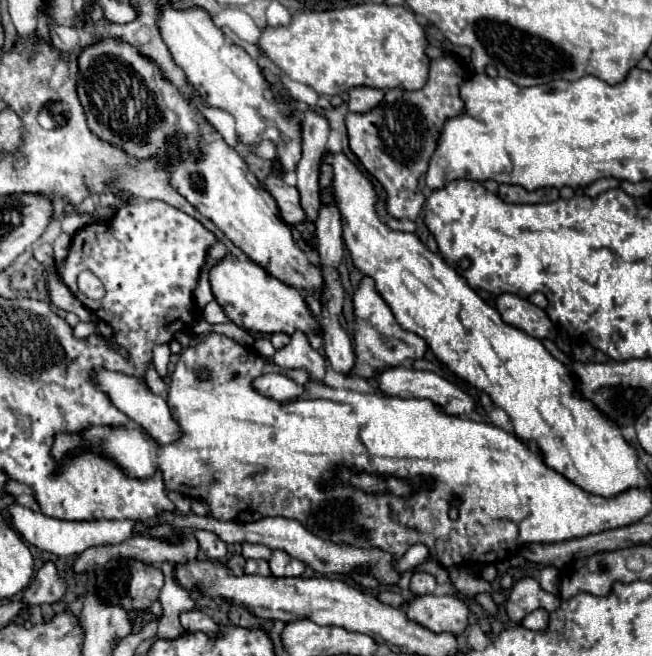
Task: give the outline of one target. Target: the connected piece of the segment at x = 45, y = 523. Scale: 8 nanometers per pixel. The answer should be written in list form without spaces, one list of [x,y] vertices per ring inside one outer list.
[[[9,504],[7,506],[9,518],[13,528],[33,546],[39,550],[51,552],[55,556],[79,556],[85,550],[93,546],[117,546],[131,536],[135,536],[137,520],[83,520],[83,522],[67,522],[67,520],[57,520],[51,516],[45,516],[43,512],[35,512],[27,506],[21,504]]]

